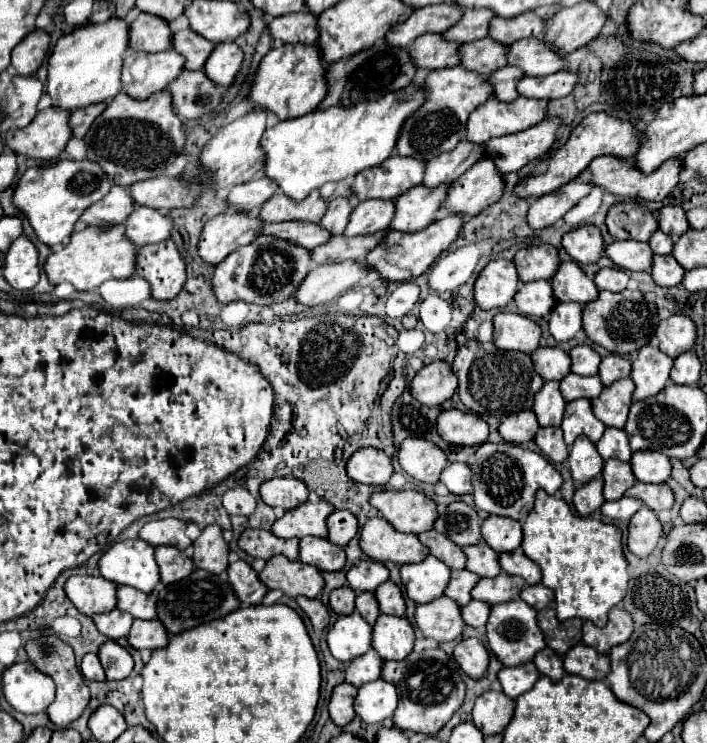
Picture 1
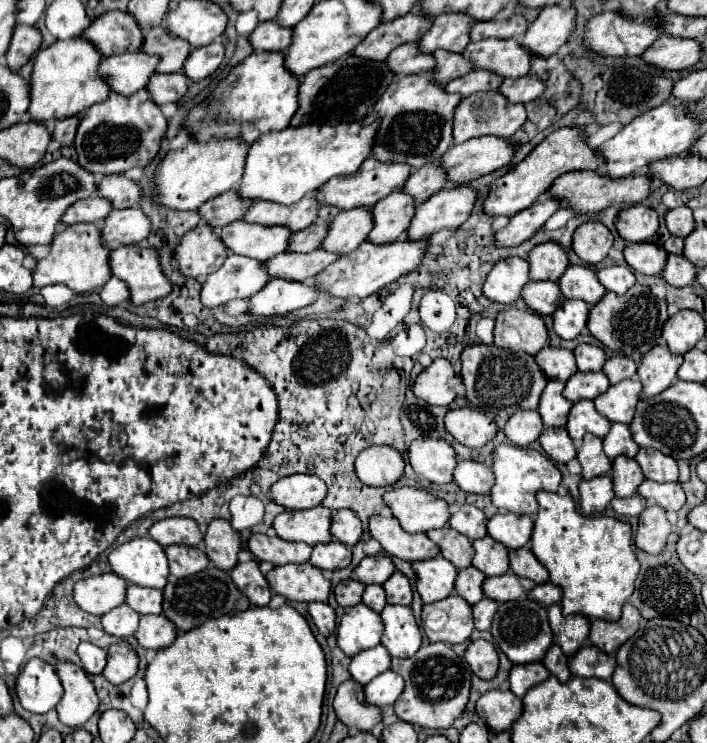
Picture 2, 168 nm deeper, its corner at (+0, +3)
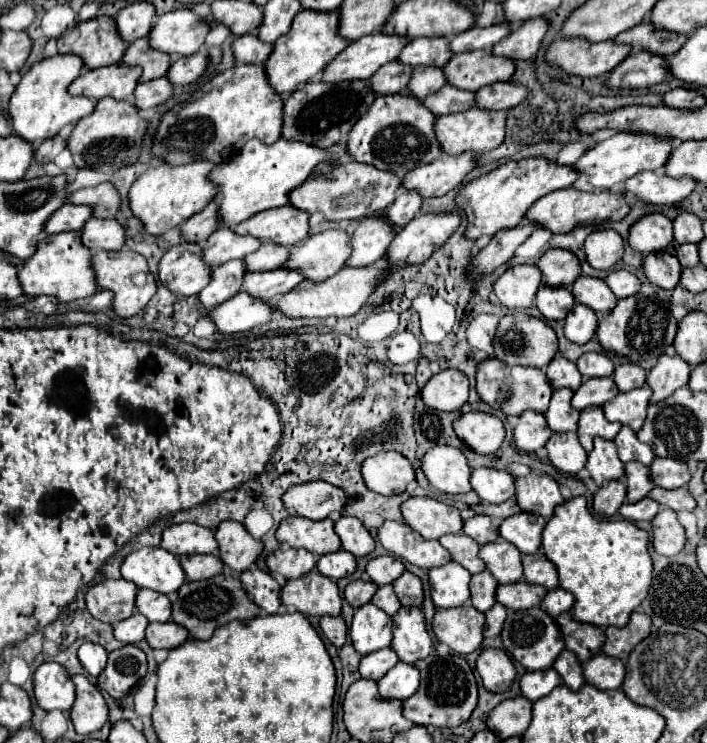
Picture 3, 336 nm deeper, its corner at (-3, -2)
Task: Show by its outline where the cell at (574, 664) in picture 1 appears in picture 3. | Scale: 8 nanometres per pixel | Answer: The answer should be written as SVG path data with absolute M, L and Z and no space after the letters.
M599 653L583 663L583 675L585 681L597 689L619 689L625 679L625 665L615 657Z

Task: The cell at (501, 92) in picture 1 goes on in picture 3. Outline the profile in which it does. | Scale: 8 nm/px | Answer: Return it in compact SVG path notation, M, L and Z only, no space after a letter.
M445 85L439 91L427 95L421 103L431 113L435 113L437 117L441 117L441 115L449 115L449 113L467 111L471 107L471 97L473 97L473 93L459 91L459 89L451 87L451 85Z

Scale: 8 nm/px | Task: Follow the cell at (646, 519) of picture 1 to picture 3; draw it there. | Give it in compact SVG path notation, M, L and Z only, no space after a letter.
M661 509L653 525L653 549L659 555L677 555L685 547L685 529L677 519L677 513L671 509Z

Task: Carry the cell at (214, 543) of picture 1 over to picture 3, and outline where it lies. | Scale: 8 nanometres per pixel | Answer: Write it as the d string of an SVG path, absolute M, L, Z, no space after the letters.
M223 521L215 531L219 543L219 557L235 571L249 569L263 551L263 541L251 537L237 521Z

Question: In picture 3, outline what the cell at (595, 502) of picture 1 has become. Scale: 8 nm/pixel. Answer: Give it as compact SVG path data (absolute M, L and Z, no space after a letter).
M609 481L607 485L599 487L593 497L593 509L601 515L615 515L617 509L625 503L627 487L621 481Z

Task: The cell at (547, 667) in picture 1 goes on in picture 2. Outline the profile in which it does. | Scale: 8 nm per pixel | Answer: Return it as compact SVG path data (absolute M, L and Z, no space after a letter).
M556 644L550 646L550 650L546 652L546 656L542 660L542 664L550 670L550 674L556 676L560 682L566 682L570 678L570 670L568 670L566 662L568 662L568 658L562 654L560 646L556 646Z

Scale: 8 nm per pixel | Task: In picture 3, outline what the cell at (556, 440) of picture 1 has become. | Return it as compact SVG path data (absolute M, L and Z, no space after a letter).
M553 433L545 447L553 467L563 473L577 475L587 463L587 453L579 443L577 433Z

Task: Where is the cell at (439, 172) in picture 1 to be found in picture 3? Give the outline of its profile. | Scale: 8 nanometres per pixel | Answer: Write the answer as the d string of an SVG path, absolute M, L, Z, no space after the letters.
M401 191L395 199L395 203L387 209L387 215L385 219L391 223L391 225L399 225L399 227L405 227L421 209L421 203L423 199L419 197L419 193L409 193L409 191Z

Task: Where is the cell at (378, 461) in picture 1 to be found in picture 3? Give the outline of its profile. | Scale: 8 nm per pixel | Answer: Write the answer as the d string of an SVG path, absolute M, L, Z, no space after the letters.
M395 451L379 453L363 463L365 485L379 495L399 495L415 479L413 465Z

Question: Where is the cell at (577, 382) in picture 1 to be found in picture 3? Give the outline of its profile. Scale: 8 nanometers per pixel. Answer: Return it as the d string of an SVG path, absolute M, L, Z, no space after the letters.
M611 377L587 379L575 391L571 403L575 405L575 409L581 411L581 409L585 409L589 405L605 405L607 401L611 401L617 395L619 395L619 389L617 389L617 385L615 385L615 381Z

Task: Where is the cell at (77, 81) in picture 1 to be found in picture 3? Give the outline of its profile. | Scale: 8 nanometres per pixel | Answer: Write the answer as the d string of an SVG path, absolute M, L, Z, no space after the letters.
M55 55L35 63L15 87L15 93L9 101L9 117L15 135L29 143L45 141L49 137L59 135L65 125L77 123L81 117L91 113L95 103L85 97L73 97L67 93L67 85L83 71L83 63L75 55Z

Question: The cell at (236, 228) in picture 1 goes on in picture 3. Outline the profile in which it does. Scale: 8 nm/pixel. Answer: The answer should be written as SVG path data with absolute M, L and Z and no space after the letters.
M181 241L161 257L157 277L173 295L187 299L207 285L211 269L199 261L199 249L199 245Z

